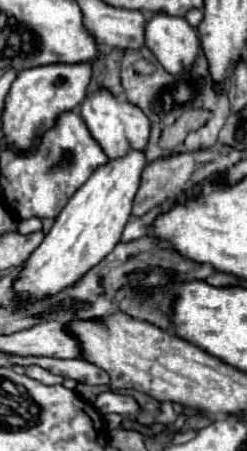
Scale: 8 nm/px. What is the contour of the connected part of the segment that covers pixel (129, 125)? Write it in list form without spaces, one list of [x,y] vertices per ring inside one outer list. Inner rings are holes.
[[[101,87],[95,93],[87,95],[81,103],[81,117],[87,123],[91,137],[101,145],[105,155],[109,159],[123,157],[129,149],[145,149],[149,141],[149,121],[145,113],[137,107],[131,105],[129,101],[119,101],[109,89]]]

